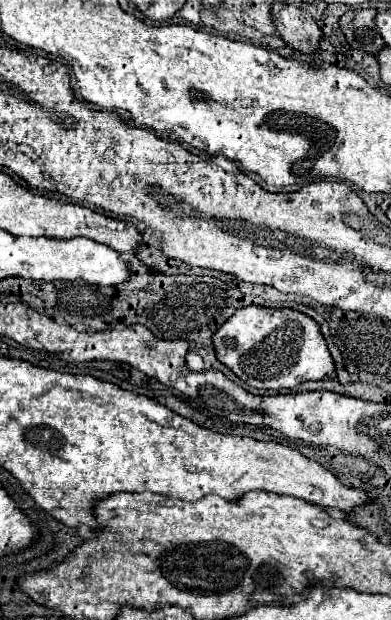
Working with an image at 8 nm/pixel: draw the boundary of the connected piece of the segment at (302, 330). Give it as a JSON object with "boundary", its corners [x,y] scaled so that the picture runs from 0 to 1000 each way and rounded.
{"boundary":[[[611,497],[545,542],[555,577],[621,616],[662,629],[754,626],[785,613],[831,613],[852,603],[852,577],[816,523],[744,497]]]}

